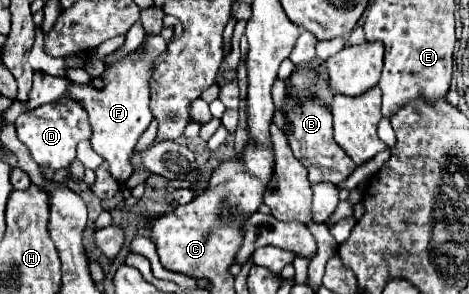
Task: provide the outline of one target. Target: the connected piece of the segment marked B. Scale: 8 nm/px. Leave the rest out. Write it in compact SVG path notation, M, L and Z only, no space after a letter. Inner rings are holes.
M291 76L285 80L285 110L275 110L273 122L285 132L293 154L301 160L309 170L309 182L345 182L355 170L355 162L347 156L347 152L333 140L333 114L327 106L319 102L319 98L307 98L307 102L295 102L295 90L291 90ZM285 124L291 128L287 130Z

